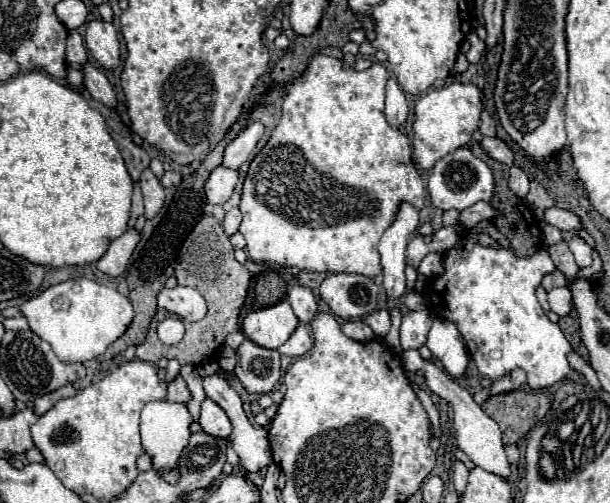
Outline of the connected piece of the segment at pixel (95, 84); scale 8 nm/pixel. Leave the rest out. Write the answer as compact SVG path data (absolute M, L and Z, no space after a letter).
M93 62L83 64L81 70L83 70L83 86L89 90L91 98L115 108L115 104L117 104L115 92L111 90L109 80L107 80L107 76L103 74L103 70L101 70L97 64L93 64Z

